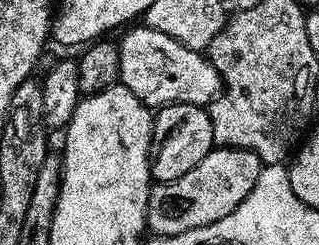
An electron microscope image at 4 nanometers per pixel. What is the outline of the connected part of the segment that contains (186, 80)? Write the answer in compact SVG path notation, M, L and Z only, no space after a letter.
M143 25L129 26L124 33L118 39L120 83L149 109L159 109L168 103L207 105L220 94L222 80L207 54L174 41L174 37L166 37L166 33L158 33L158 29Z

